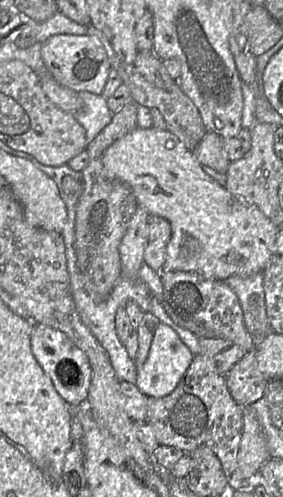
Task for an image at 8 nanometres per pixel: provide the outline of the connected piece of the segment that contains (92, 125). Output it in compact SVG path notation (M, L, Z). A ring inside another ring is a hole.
M88 91L78 93L83 108L75 115L85 129L86 146L111 122L113 112L107 106L107 99Z

